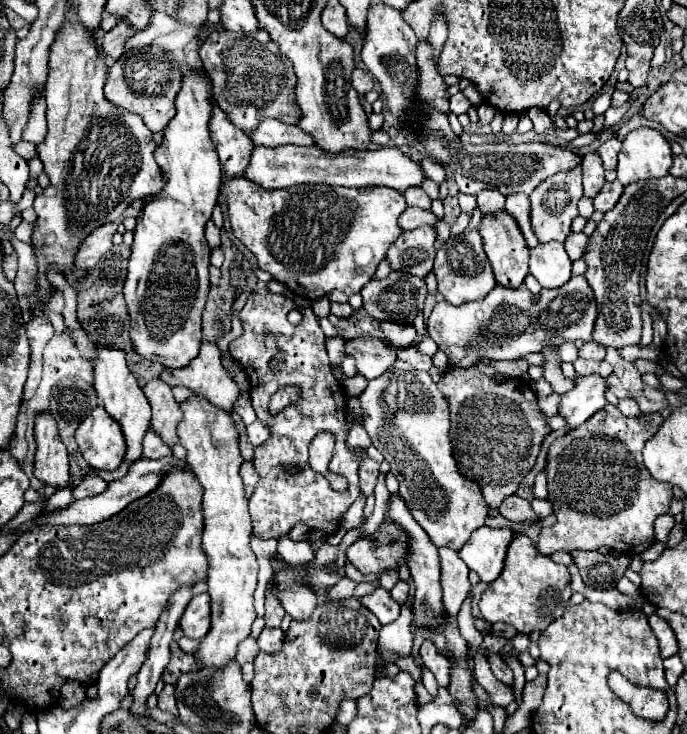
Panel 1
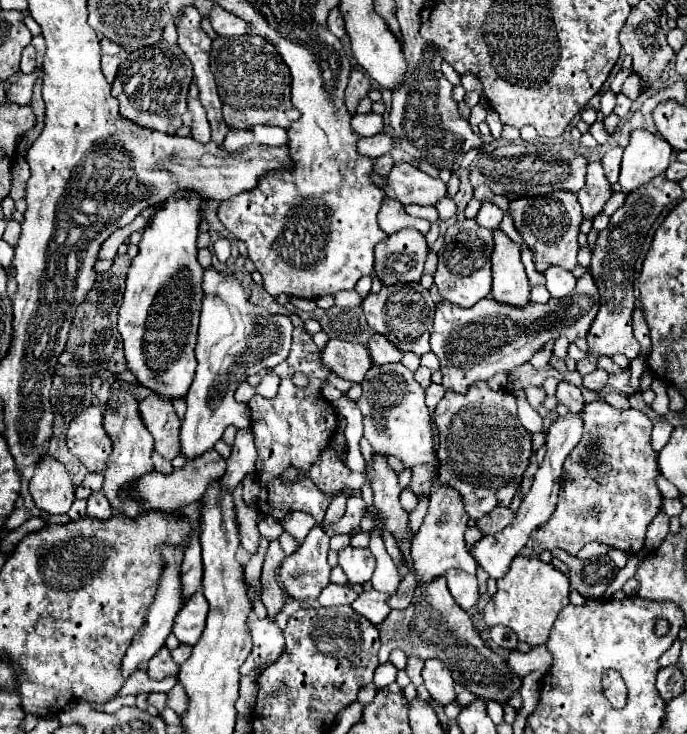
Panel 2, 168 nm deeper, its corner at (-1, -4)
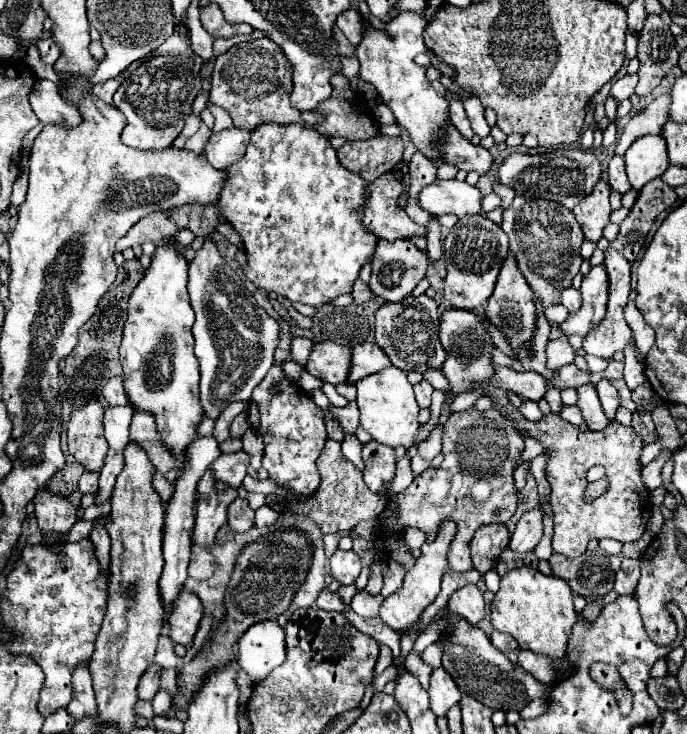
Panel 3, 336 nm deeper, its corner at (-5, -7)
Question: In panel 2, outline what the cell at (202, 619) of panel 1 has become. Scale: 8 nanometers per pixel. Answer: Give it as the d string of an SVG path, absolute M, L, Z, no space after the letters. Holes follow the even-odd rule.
M195 592L195 596L191 596L191 600L187 600L187 604L183 604L179 614L175 616L173 634L179 642L193 646L205 630L205 618L207 598L203 596L203 592Z

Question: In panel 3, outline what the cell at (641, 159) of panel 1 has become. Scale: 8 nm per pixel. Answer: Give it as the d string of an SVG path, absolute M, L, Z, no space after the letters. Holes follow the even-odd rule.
M661 133L639 137L625 153L627 177L633 189L641 189L651 179L663 175L669 167L669 157L665 149L665 139Z

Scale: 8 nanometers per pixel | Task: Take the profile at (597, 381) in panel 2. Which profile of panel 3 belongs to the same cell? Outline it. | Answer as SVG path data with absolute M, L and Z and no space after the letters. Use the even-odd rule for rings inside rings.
M601 379L599 385L597 385L597 393L599 393L599 399L601 399L601 405L603 405L605 415L609 419L615 419L615 413L617 413L619 405L621 405L617 389L607 379Z

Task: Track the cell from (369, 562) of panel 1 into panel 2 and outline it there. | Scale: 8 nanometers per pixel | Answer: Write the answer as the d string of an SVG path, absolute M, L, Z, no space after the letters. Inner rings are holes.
M347 546L345 550L339 552L339 566L347 574L349 582L363 584L371 580L375 572L375 556L371 554L369 548L353 548Z

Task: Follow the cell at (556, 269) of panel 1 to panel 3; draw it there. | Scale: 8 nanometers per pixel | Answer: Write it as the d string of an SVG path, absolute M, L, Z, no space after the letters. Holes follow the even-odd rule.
M567 287L567 291L561 295L561 303L569 309L569 313L575 313L581 309L581 293L573 287Z

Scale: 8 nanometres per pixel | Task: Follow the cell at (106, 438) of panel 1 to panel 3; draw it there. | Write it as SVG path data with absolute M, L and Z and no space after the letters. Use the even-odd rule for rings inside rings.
M89 401L71 413L67 443L71 455L87 471L101 471L107 457L107 441L103 437L103 407L99 401Z

